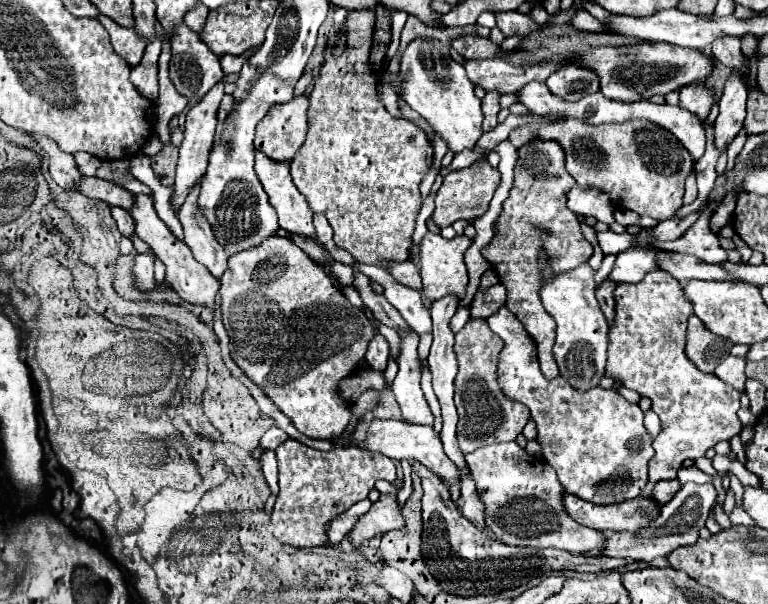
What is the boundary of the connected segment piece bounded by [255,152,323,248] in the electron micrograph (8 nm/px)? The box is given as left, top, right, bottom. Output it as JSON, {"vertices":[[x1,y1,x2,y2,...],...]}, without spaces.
{"vertices":[[255,152,255,172,259,174,259,180,269,196,269,204,277,210,281,228,303,238,311,238,323,248,323,244,317,240,313,226,315,212,295,188,289,176,289,164,277,164,269,160,265,154]]}

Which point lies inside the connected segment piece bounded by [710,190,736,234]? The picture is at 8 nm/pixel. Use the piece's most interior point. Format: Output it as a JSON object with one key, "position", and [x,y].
{"position":[721,217]}

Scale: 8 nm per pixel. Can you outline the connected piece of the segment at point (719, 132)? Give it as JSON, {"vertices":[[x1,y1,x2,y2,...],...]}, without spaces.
{"vertices":[[731,72,729,80,725,82,725,90,719,102,719,116,715,120,715,148,725,152,733,138,743,128,745,116,745,102,747,102,747,88,739,74]]}

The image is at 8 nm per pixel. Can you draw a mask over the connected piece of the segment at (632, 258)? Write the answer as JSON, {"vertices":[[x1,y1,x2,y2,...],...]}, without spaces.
{"vertices":[[627,248,627,252,619,252,609,278,615,284,639,282,647,272,657,268,655,258,661,254,665,252,657,248]]}

